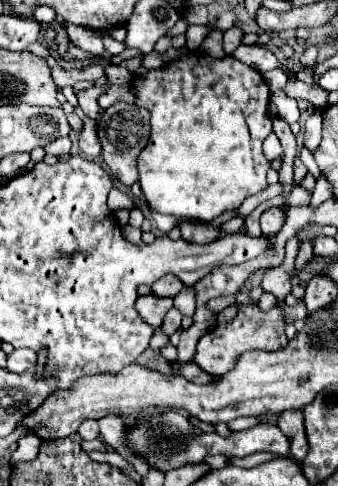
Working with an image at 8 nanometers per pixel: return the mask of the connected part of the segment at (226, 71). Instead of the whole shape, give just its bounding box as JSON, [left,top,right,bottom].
[133,52,273,222]

